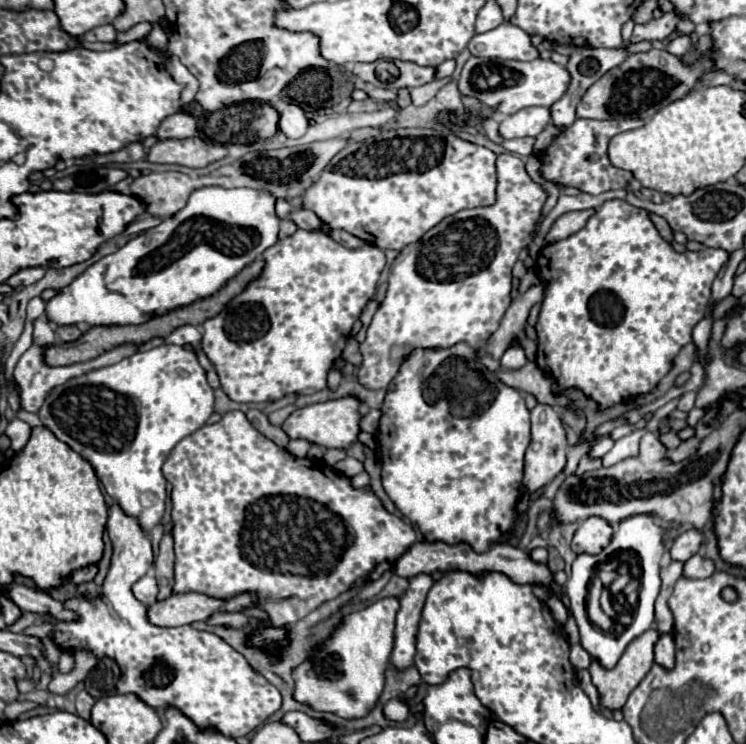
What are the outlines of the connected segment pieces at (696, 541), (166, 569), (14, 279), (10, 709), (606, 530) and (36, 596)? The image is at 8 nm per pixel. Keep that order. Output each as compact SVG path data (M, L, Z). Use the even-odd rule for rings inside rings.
M693 528L679 532L679 536L673 540L673 544L669 546L669 556L671 560L679 560L685 562L689 560L693 554L697 554L701 546L701 534Z
M165 524L163 528L163 540L159 544L159 556L155 560L155 578L159 582L159 596L157 600L165 600L171 596L173 588L173 562L175 562L175 552L173 552L173 524Z
M23 268L23 270L19 270L17 274L13 274L5 284L9 284L11 288L29 286L29 284L41 280L43 274L45 274L45 268Z
M17 701L11 704L7 704L4 709L4 715L9 721L15 721L20 714L29 711L38 705L31 701Z
M587 518L579 524L571 542L571 550L575 554L599 554L611 542L611 534L613 528L609 522L603 522L603 518Z
M11 584L7 586L7 592L9 592L9 598L23 610L23 612L35 612L35 614L51 614L53 618L59 618L59 620L75 620L79 618L73 610L67 610L61 602L53 600L49 594L45 592L37 592L37 590L31 590L27 586L21 586L21 584Z

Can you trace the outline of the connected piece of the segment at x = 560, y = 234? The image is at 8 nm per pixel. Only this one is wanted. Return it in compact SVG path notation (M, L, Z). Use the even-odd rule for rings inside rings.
M575 210L575 212L567 212L563 216L559 216L551 230L547 232L545 236L545 242L551 244L551 242L557 242L557 240L563 240L571 234L575 234L577 230L581 230L585 226L585 222L589 220L589 216L593 216L595 212L593 210Z

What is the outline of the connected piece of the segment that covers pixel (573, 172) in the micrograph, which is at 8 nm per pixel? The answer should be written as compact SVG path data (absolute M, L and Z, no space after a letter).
M577 120L571 128L561 132L551 146L541 154L541 174L559 186L573 186L587 194L601 194L619 190L633 182L633 174L615 168L607 156L607 144L613 136L625 130L639 128L641 120Z

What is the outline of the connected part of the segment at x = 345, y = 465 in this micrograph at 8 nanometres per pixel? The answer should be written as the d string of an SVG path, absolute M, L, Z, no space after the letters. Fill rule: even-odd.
M347 456L345 460L337 462L333 468L335 468L335 472L339 472L339 474L343 474L343 476L355 476L355 474L359 474L359 472L363 470L363 464L361 464L359 460Z

